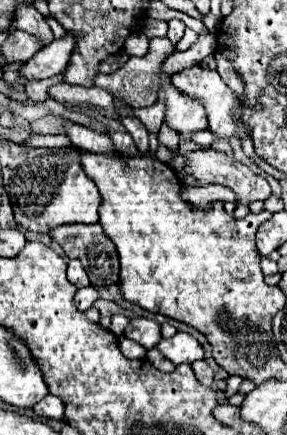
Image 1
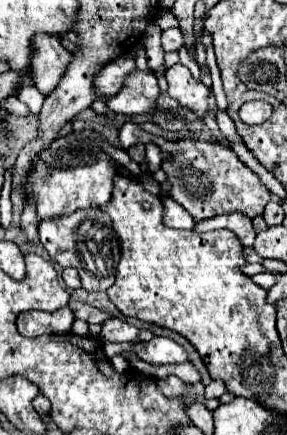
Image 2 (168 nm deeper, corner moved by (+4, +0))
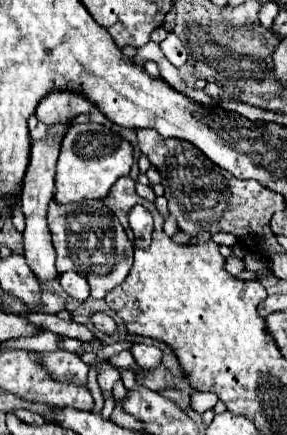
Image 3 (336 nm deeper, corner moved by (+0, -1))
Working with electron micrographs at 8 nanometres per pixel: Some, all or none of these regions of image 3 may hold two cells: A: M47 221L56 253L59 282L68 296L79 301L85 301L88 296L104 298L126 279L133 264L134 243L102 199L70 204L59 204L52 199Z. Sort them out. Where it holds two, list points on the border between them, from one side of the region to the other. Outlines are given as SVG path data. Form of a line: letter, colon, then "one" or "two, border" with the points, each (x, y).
A: two, border (60, 275), (68, 270), (76, 271), (87, 282), (90, 295)

